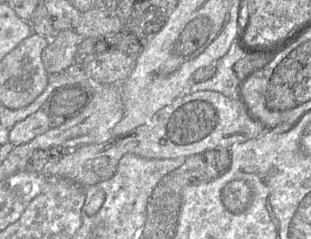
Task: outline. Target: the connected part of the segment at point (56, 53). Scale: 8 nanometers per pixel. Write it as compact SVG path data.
M74 29L57 31L41 54L47 73L65 72L75 62L76 51L83 39Z

